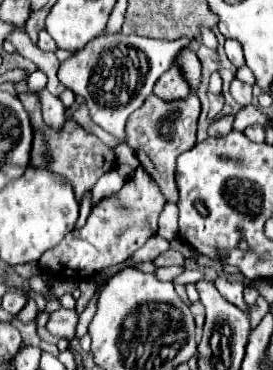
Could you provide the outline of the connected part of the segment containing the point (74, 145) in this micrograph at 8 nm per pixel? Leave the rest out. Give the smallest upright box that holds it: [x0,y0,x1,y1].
[18,92,116,202]

